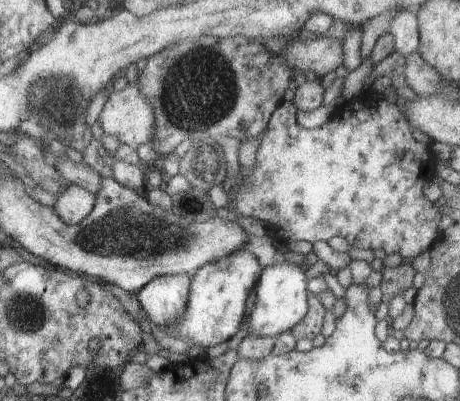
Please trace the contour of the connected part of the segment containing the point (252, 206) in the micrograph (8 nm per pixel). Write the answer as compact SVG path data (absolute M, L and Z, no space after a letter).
M364 91L359 97L355 97L343 106L339 106L322 126L312 129L306 129L297 124L295 120L296 112L297 108L292 101L283 100L275 109L267 128L261 134L262 139L256 152L256 167L248 179L243 177L241 181L238 181L239 194L235 196L233 204L230 200L231 181L226 178L223 182L229 198L227 204L229 210L232 211L232 206L234 206L235 212L242 214L244 217L259 218L263 224L271 228L271 230L267 230L267 234L280 241L307 241L313 244L317 241L328 241L333 236L342 236L353 248L370 248L373 251L385 250L387 255L400 254L405 261L410 261L422 252L429 251L429 248L433 246L433 242L439 236L439 224L441 224L442 214L439 212L437 205L424 195L423 190L426 183L435 177L434 163L436 157L430 149L431 145L413 138L411 134L413 128L411 128L397 105L386 100L384 96L377 94L375 91Z

